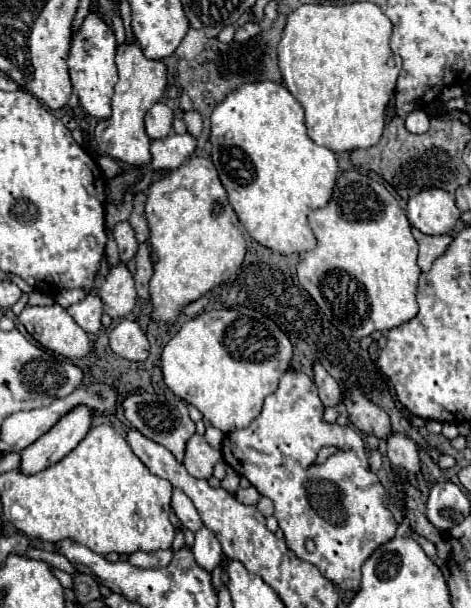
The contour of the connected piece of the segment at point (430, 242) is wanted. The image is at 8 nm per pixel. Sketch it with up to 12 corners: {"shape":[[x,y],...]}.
{"shape":[[413,228],[419,244],[417,264],[421,272],[431,270],[451,244],[451,236],[427,236]]}

